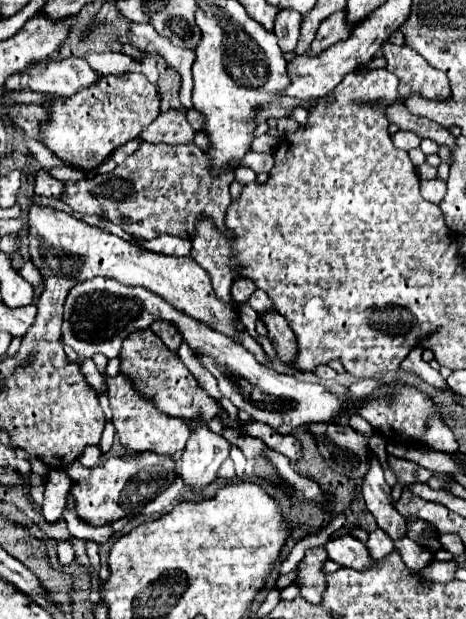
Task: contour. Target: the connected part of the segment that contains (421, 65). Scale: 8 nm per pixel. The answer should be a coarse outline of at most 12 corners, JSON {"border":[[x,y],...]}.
{"border":[[383,44],[399,98],[449,100],[449,80],[413,48]]}

